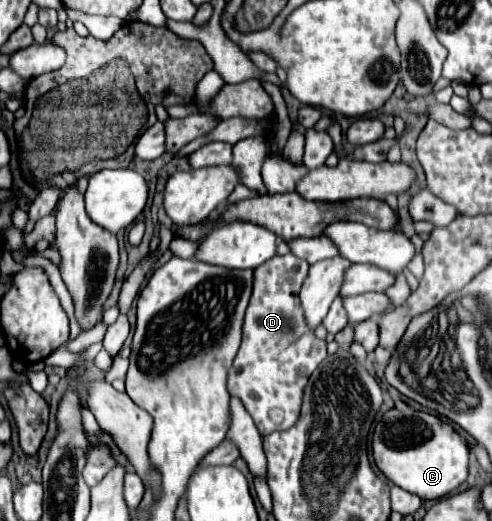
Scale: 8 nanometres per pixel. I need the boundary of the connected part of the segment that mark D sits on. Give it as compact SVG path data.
M293 254L275 256L255 270L253 294L243 324L243 342L229 370L227 388L229 394L245 404L261 436L287 430L297 422L303 386L327 356L325 340L317 340L303 326L303 310L299 310L297 292L307 272L309 264Z

